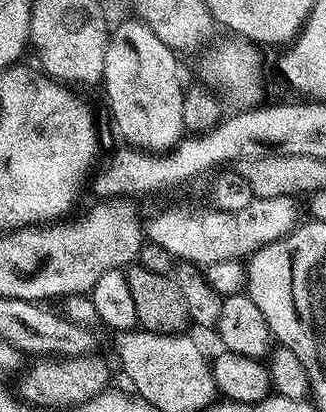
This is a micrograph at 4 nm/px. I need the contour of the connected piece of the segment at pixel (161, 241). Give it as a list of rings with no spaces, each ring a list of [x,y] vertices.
[[[293,196],[252,198],[242,209],[224,211],[215,205],[208,207],[168,207],[144,223],[142,230],[147,242],[162,245],[173,260],[185,259],[188,263],[200,263],[201,268],[214,261],[227,259],[247,260],[259,247],[266,247],[270,241],[281,239],[296,230],[296,207]]]

